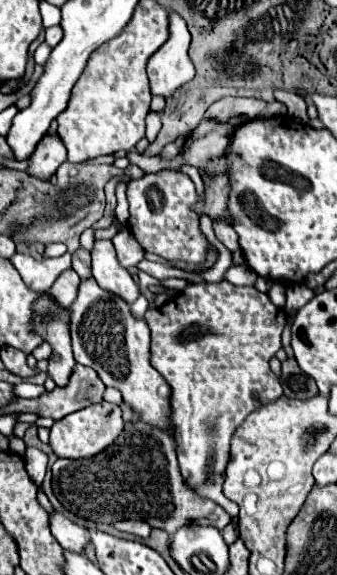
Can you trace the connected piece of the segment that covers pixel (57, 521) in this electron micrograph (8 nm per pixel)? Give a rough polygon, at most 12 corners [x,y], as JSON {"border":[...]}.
{"border":[[59,513],[49,517],[63,549],[85,555],[89,531]]}

